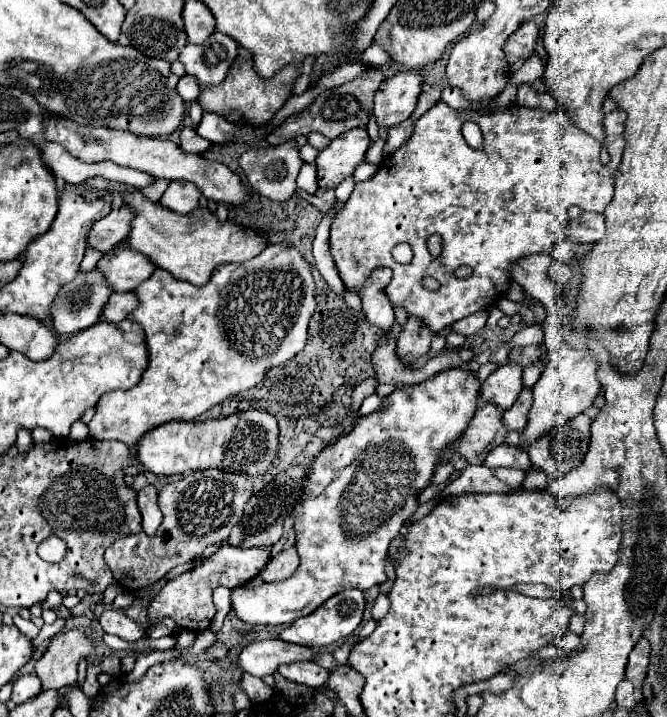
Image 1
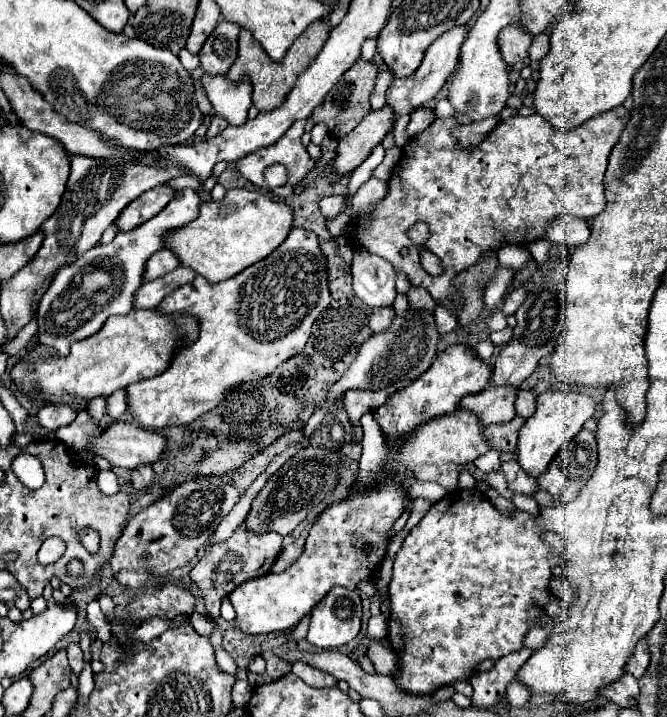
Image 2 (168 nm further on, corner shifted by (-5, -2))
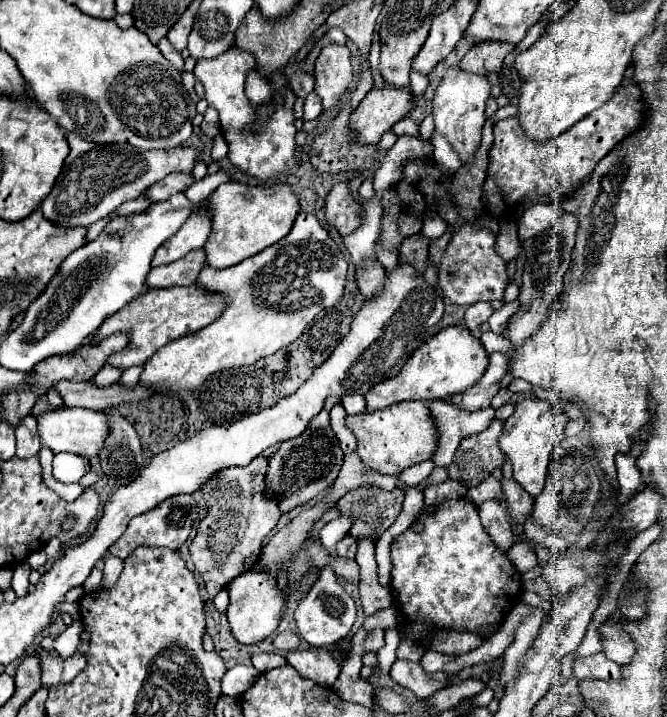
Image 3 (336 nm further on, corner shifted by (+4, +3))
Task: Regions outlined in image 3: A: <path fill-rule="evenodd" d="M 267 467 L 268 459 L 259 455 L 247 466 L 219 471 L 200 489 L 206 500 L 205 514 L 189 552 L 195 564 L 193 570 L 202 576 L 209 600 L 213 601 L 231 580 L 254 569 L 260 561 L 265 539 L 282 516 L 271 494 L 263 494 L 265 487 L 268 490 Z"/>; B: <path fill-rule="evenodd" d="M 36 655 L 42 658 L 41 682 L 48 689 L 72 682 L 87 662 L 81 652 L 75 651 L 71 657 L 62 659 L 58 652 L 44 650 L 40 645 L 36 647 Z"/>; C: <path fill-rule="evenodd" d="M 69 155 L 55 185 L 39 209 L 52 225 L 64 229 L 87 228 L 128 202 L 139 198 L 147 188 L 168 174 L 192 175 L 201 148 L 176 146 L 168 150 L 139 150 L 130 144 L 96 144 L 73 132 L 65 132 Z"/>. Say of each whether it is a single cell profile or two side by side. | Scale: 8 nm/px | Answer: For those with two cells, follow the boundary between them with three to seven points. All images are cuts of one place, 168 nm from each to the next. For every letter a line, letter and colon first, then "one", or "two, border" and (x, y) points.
A: one
B: one
C: one

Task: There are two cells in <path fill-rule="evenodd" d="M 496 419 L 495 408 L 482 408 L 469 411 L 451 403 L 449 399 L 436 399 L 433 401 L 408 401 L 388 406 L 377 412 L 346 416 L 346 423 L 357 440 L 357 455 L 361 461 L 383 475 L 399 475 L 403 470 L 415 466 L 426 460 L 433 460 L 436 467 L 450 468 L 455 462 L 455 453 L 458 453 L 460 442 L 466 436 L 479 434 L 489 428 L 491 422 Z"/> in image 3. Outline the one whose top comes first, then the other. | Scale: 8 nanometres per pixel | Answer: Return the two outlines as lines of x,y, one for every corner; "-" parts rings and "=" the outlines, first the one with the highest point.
449,399
430,401
429,410
439,429
439,447
432,458
436,467
450,468
455,462
460,442
466,436
479,434
496,419
495,408
469,411
451,403
=
408,401
377,412
346,416
346,423
357,440
361,461
383,475
399,475
403,470
434,458
439,447
439,429
428,402

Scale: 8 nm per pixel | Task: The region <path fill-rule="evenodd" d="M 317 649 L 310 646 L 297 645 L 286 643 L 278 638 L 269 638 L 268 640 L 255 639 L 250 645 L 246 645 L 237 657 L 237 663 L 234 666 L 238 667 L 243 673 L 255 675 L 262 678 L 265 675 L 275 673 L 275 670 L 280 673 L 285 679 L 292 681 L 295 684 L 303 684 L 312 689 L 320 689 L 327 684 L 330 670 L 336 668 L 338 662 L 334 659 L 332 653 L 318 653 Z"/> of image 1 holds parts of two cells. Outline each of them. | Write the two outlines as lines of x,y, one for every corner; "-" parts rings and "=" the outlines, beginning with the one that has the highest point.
278,638
255,639
239,653
234,666
241,669
243,673
260,678
275,673
279,665
297,661
314,661
320,667
327,669
327,672
336,668
338,662
332,653
315,654
316,652
317,649
310,646
286,643
=
309,660
279,665
276,671
292,683
303,684
316,690
326,686
329,677
327,669

